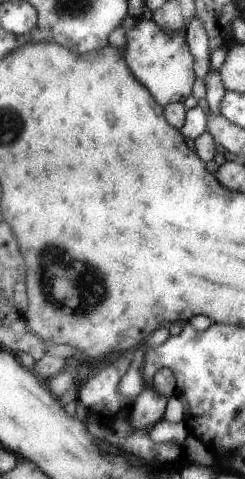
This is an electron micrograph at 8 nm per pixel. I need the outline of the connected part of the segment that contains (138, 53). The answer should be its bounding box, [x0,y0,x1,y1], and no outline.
[122,18,195,107]

